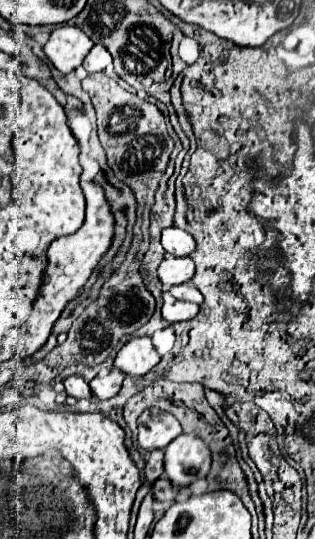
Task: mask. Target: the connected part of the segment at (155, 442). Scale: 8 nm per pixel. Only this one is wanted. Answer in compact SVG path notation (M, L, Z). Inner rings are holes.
M155 407L143 411L137 419L137 425L139 425L137 441L145 451L165 449L181 433L181 425L171 413L159 411Z

